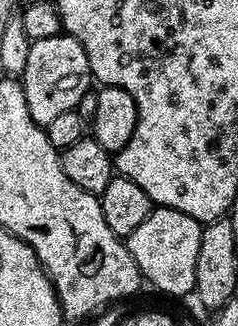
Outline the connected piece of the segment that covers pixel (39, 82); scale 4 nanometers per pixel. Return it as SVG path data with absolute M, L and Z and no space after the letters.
M68 33L48 36L48 40L31 42L28 52L28 64L20 76L24 96L28 100L28 112L32 112L32 120L46 127L52 119L63 112L77 110L80 96L92 89L92 75L88 56L79 42Z

